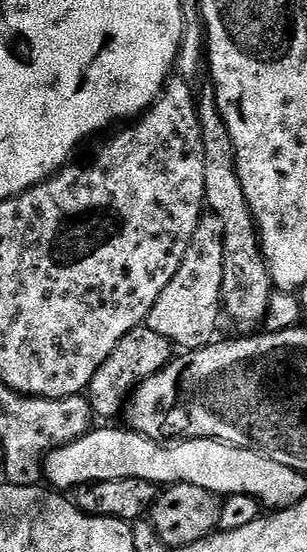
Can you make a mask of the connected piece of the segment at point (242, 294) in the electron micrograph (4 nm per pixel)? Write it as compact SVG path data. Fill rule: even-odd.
M205 83L205 86L203 86L202 89L199 89L199 92L196 94L195 100L197 102L197 114L199 115L199 131L203 135L203 183L205 184L205 205L207 206L208 212L214 213L219 219L219 223L223 223L223 235L225 236L225 242L223 243L223 291L221 292L223 313L226 318L230 317L230 319L241 328L238 330L253 331L264 322L265 316L269 313L269 301L275 295L273 280L267 271L267 263L265 262L265 256L261 250L261 236L257 234L257 224L251 215L251 207L247 203L247 195L243 195L243 183L239 179L239 171L237 170L237 152L235 151L235 143L231 139L231 131L227 131L227 123L223 123L223 115L219 111L219 103L217 102L217 90L213 88L212 84Z

